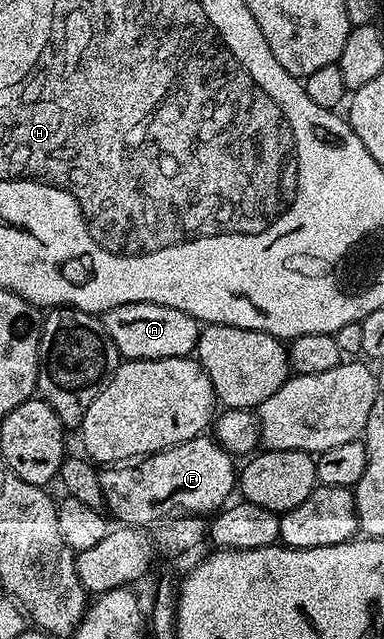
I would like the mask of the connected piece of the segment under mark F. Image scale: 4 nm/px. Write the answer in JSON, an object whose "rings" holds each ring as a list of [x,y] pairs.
{"rings":[[[202,433],[174,447],[168,447],[153,455],[138,458],[132,465],[106,466],[99,475],[102,495],[105,498],[105,507],[110,516],[113,514],[117,518],[118,524],[142,529],[152,528],[154,525],[174,517],[183,515],[204,516],[205,511],[209,511],[208,513],[216,512],[226,506],[227,500],[230,498],[228,495],[232,491],[234,494],[235,467],[233,471],[233,463],[235,463],[234,456],[224,451],[217,444],[216,439]]]}

